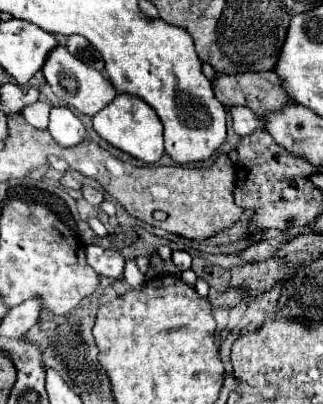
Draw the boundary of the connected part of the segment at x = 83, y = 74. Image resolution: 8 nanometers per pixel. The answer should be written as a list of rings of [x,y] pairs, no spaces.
[[[55,46],[55,50],[51,50],[47,62],[43,64],[43,76],[59,100],[63,100],[67,106],[73,106],[87,116],[95,116],[117,96],[109,78],[105,78],[101,72],[93,70],[85,62],[79,62],[73,54],[67,52],[65,46]]]

